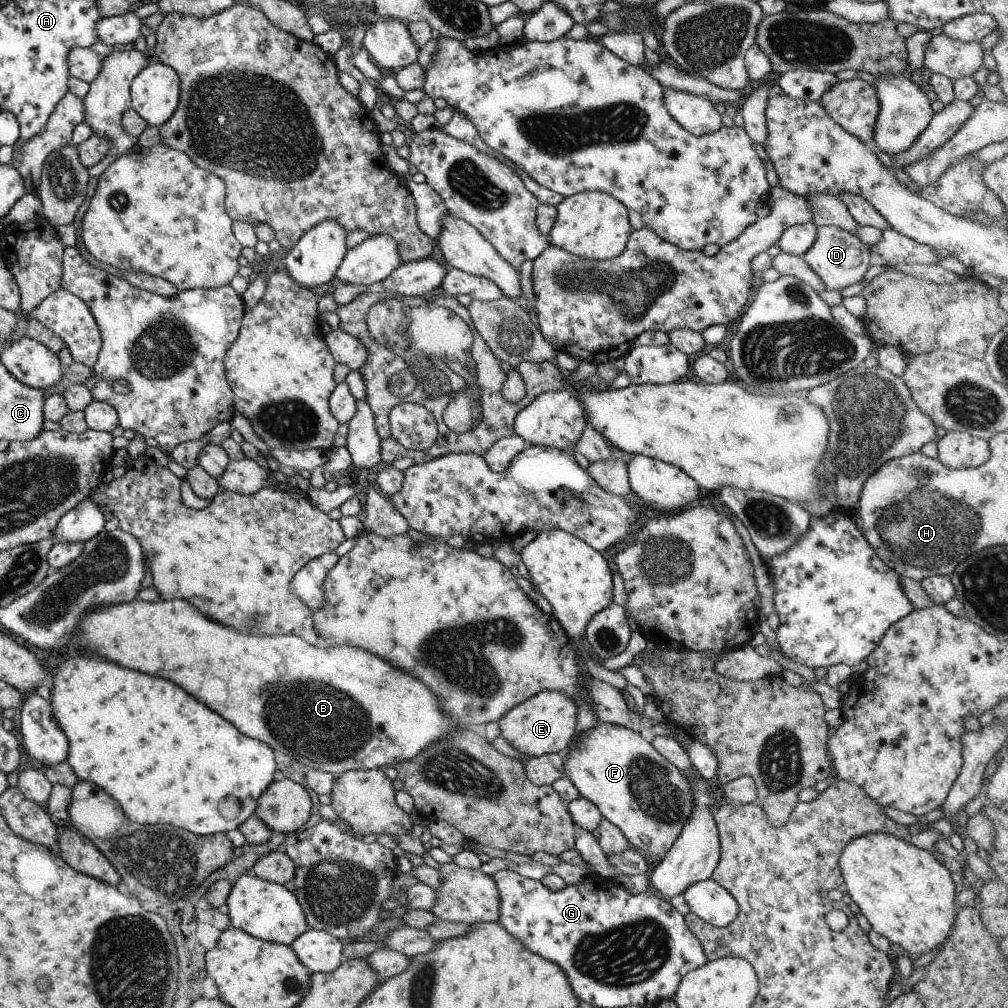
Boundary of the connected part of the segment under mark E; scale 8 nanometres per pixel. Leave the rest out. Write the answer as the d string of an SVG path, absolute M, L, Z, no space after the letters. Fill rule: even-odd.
M542 690L501 715L496 723L501 736L524 760L526 757L538 757L547 753L564 753L574 738L576 716L576 704L567 696L561 692Z

